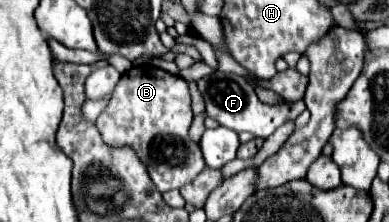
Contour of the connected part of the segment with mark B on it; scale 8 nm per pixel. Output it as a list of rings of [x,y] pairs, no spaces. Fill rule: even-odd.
[[[141,64],[121,76],[95,126],[109,148],[135,150],[139,160],[147,166],[153,184],[163,194],[185,186],[205,168],[199,146],[189,138],[191,120],[191,92],[187,82],[181,76],[169,74],[157,66],[151,68]]]

